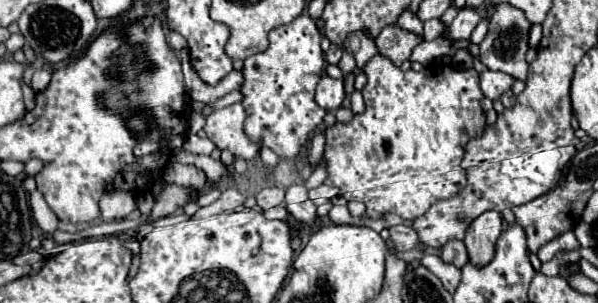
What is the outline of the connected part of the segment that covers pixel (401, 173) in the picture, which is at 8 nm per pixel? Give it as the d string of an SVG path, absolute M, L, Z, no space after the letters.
M381 53L371 57L363 71L367 75L367 85L365 85L367 87L367 97L365 97L367 109L365 109L365 113L355 115L349 123L335 123L333 127L325 129L325 153L323 153L323 163L327 167L325 185L337 187L341 191L341 197L345 197L347 201L363 201L367 205L367 217L371 217L371 219L377 219L385 213L397 213L403 219L415 219L415 217L423 215L435 201L447 199L447 197L453 197L455 193L459 193L463 189L463 185L467 183L465 169L461 167L461 159L464 156L463 147L471 137L477 137L485 125L485 113L479 105L479 99L483 97L483 93L479 91L479 73L475 69L457 71L457 69L451 69L449 65L443 65L443 63L435 63L419 73L417 71L401 71L389 57L385 57Z

